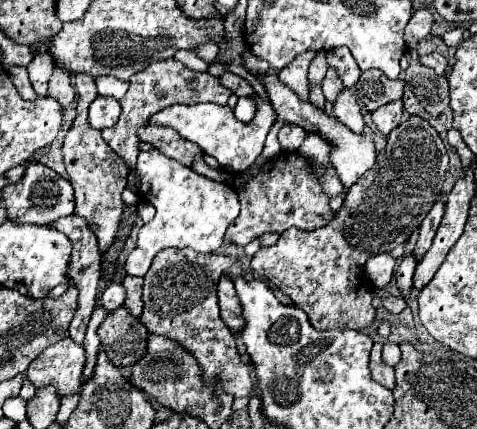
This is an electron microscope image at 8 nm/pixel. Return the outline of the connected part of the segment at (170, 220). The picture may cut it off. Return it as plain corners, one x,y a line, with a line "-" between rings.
158,150
140,152
136,166
142,184
138,196
156,208
154,220
142,226
138,244
126,260
126,272
132,276
144,276
152,264
152,258
164,248
192,248
198,252
216,252
224,242
224,232
230,222
240,214
240,204
230,184
202,178
182,162
160,154

